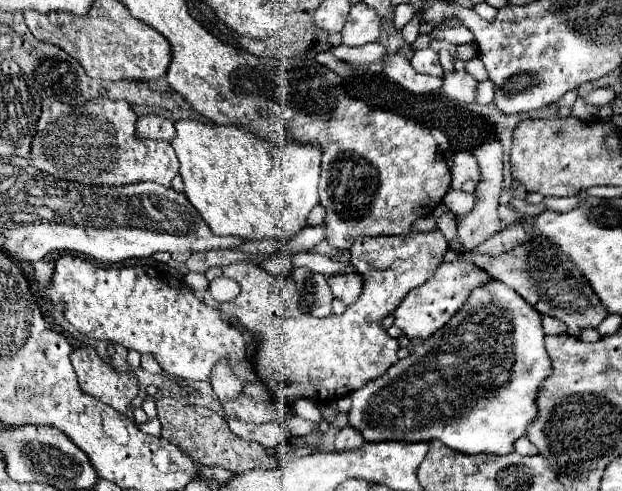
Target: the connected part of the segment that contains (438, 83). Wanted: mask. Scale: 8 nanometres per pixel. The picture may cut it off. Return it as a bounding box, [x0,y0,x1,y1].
[382,55,443,93]

